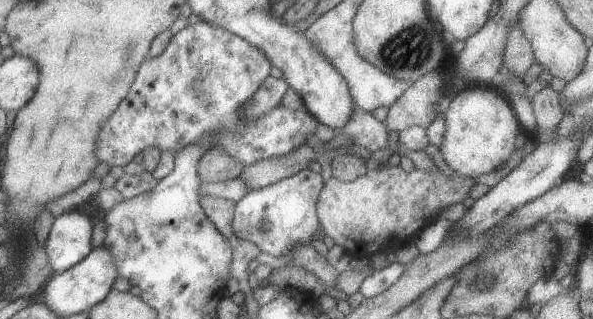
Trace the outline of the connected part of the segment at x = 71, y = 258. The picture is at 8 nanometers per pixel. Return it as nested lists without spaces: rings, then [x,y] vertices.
[[[77,209],[57,217],[47,249],[55,274],[66,272],[85,261],[95,249],[93,217]]]

